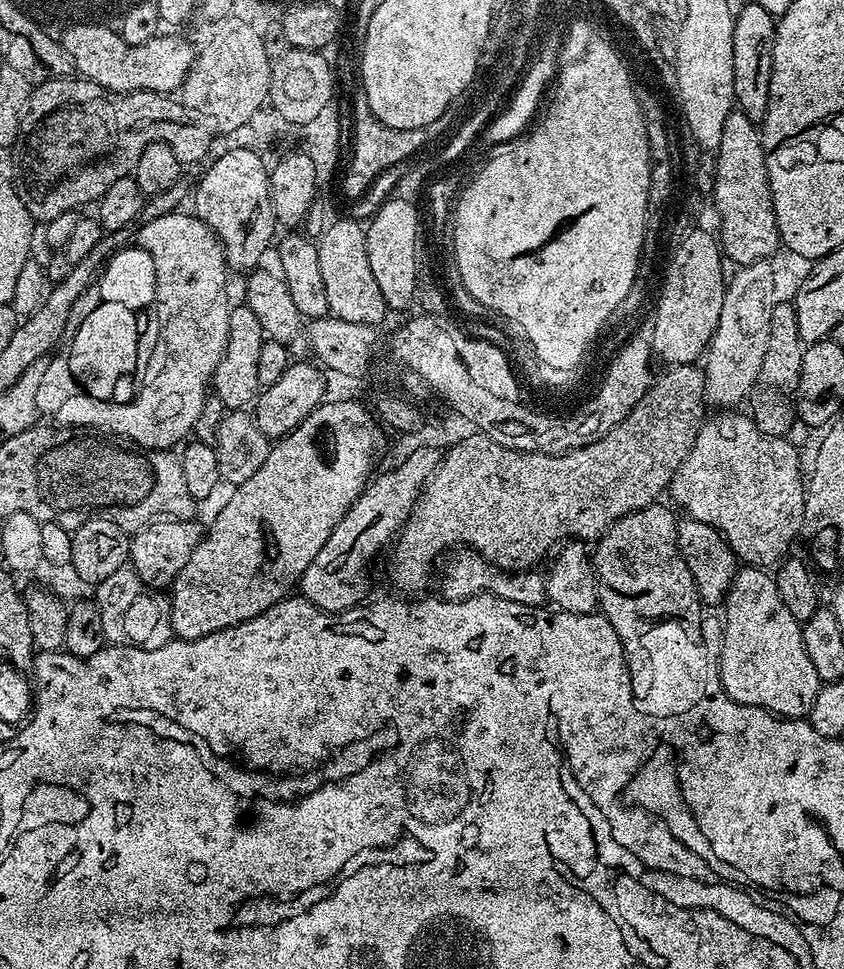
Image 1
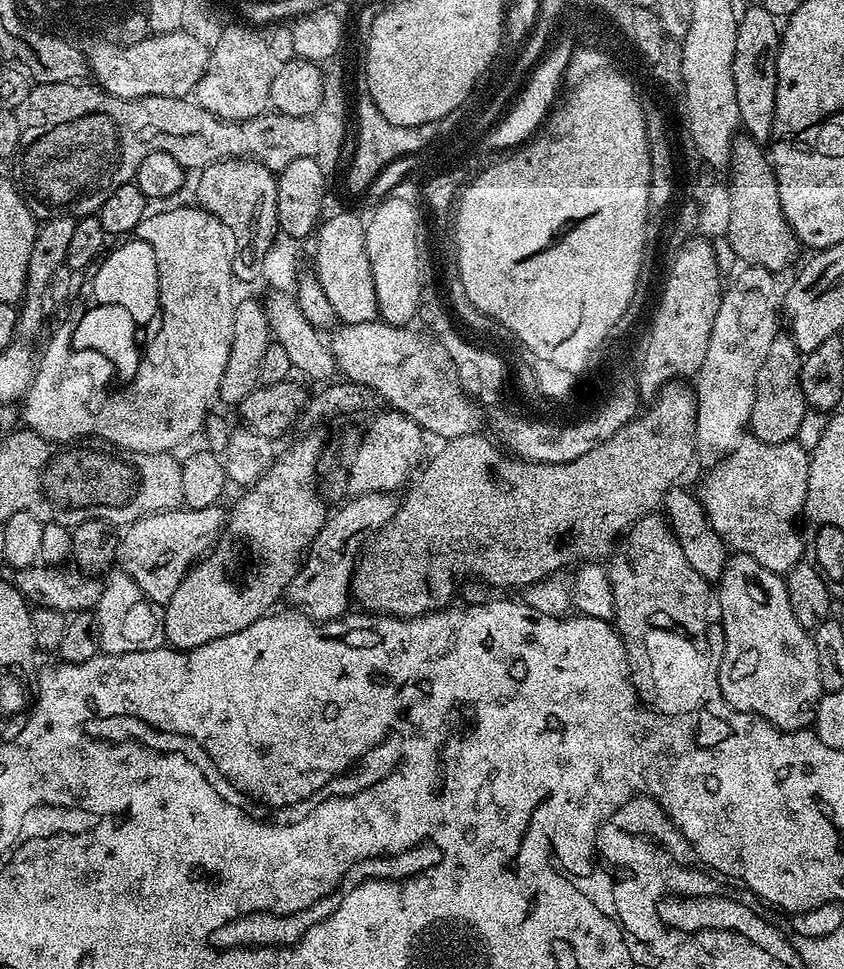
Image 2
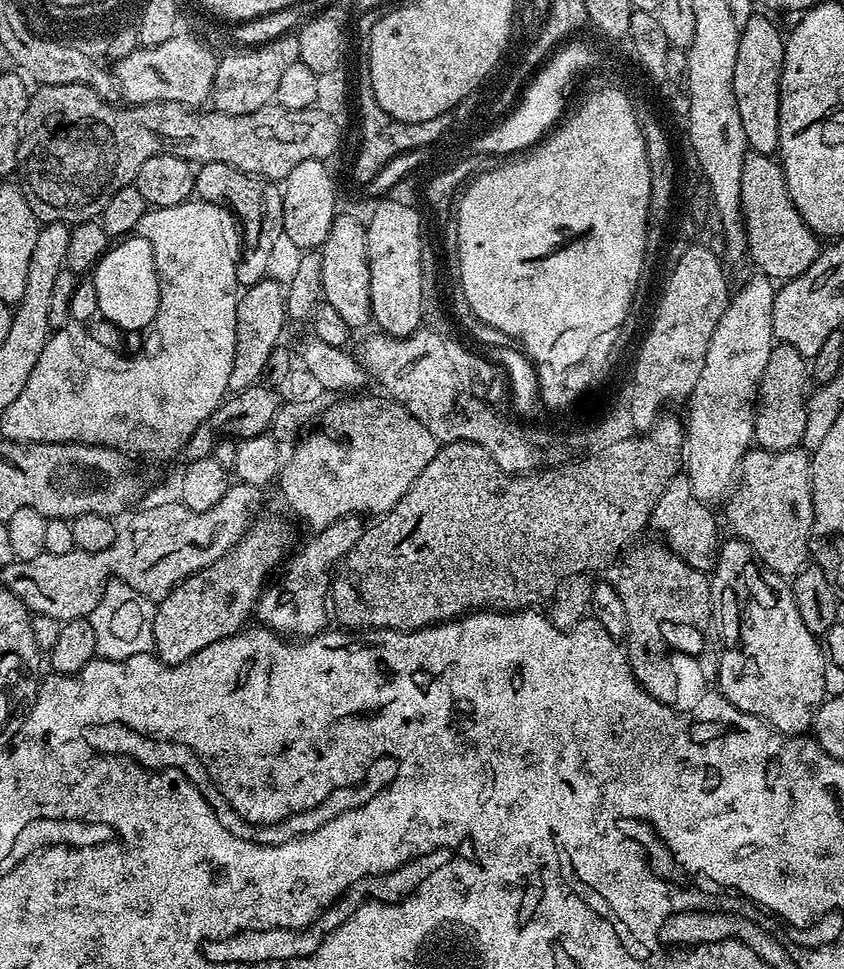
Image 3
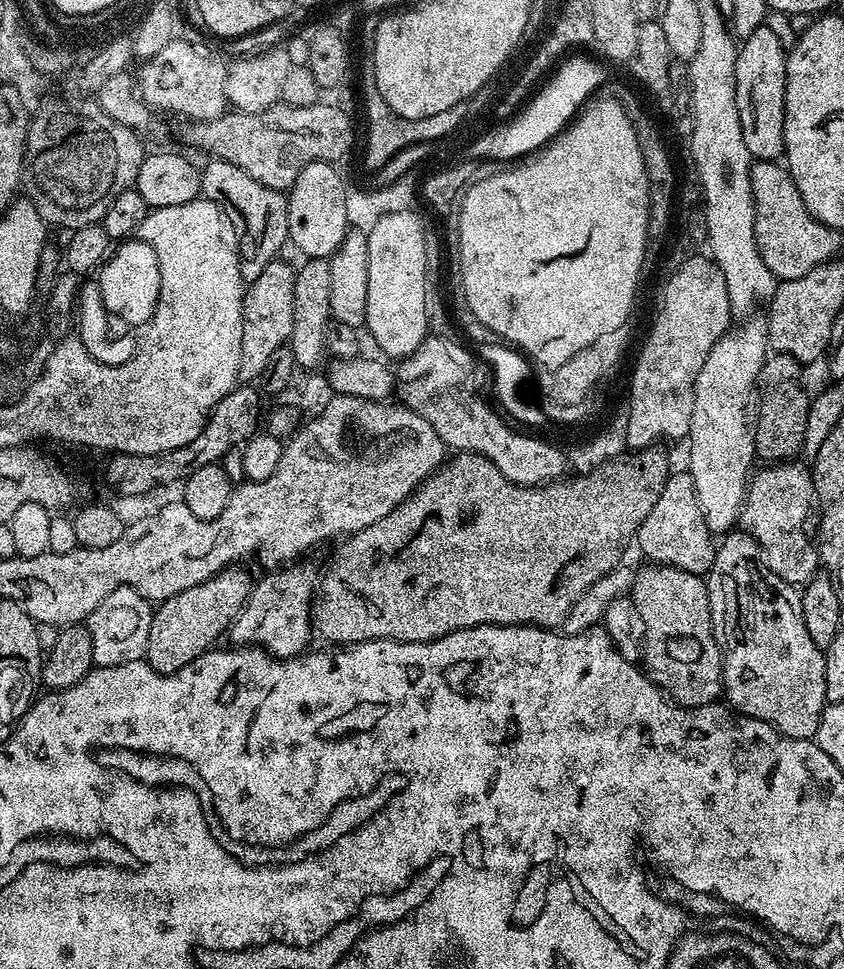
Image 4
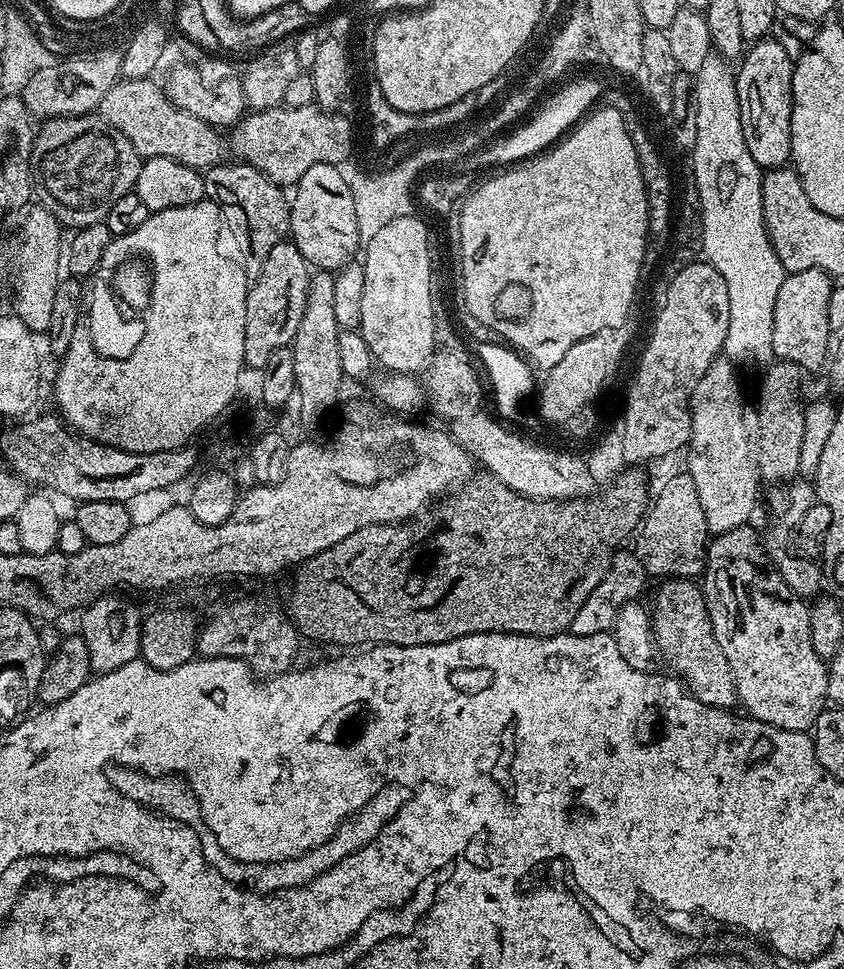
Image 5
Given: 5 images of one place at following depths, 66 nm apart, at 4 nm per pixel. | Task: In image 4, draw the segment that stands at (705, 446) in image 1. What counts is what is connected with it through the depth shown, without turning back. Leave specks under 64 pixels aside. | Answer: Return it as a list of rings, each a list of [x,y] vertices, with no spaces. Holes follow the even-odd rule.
[[[776,462],[771,466],[764,466],[764,469],[757,471],[751,477],[748,485],[748,494],[744,510],[740,514],[739,523],[743,531],[751,534],[760,543],[766,553],[766,563],[778,578],[782,578],[787,584],[803,586],[817,575],[822,564],[822,557],[817,545],[808,541],[808,532],[804,529],[804,523],[808,515],[814,512],[814,505],[817,503],[816,487],[812,481],[812,473],[807,467],[803,468],[800,462]]]

